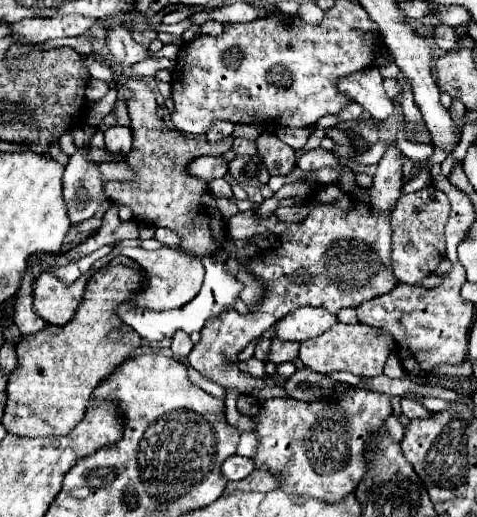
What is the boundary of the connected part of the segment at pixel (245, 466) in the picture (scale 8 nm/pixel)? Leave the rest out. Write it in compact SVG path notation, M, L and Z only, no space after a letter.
M231 455L231 457L223 463L223 467L221 467L223 477L225 477L227 481L241 481L241 479L245 479L253 469L255 469L253 459L251 459L251 457L241 457L241 455Z

